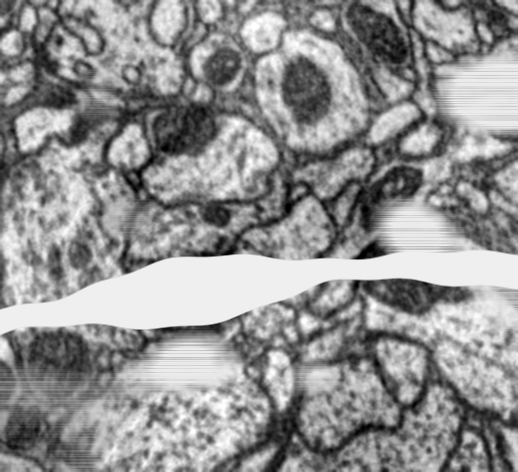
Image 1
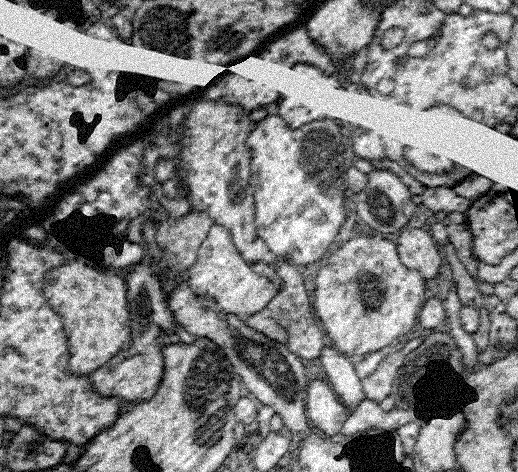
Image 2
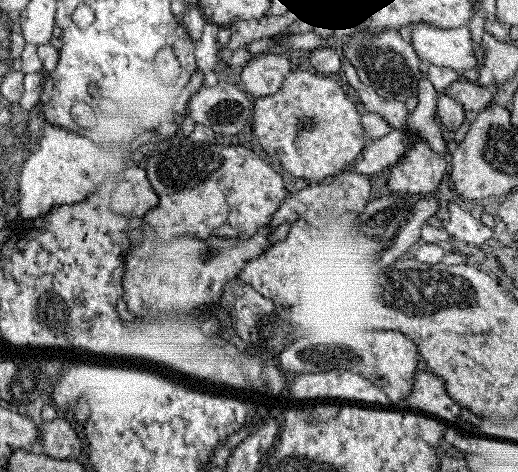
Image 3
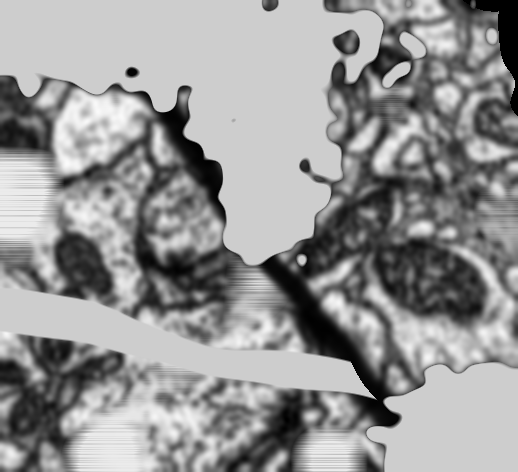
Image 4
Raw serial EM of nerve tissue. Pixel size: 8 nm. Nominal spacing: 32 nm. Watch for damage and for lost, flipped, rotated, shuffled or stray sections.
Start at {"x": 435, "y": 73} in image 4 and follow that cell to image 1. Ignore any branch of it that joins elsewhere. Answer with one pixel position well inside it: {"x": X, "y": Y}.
{"x": 437, "y": 54}

